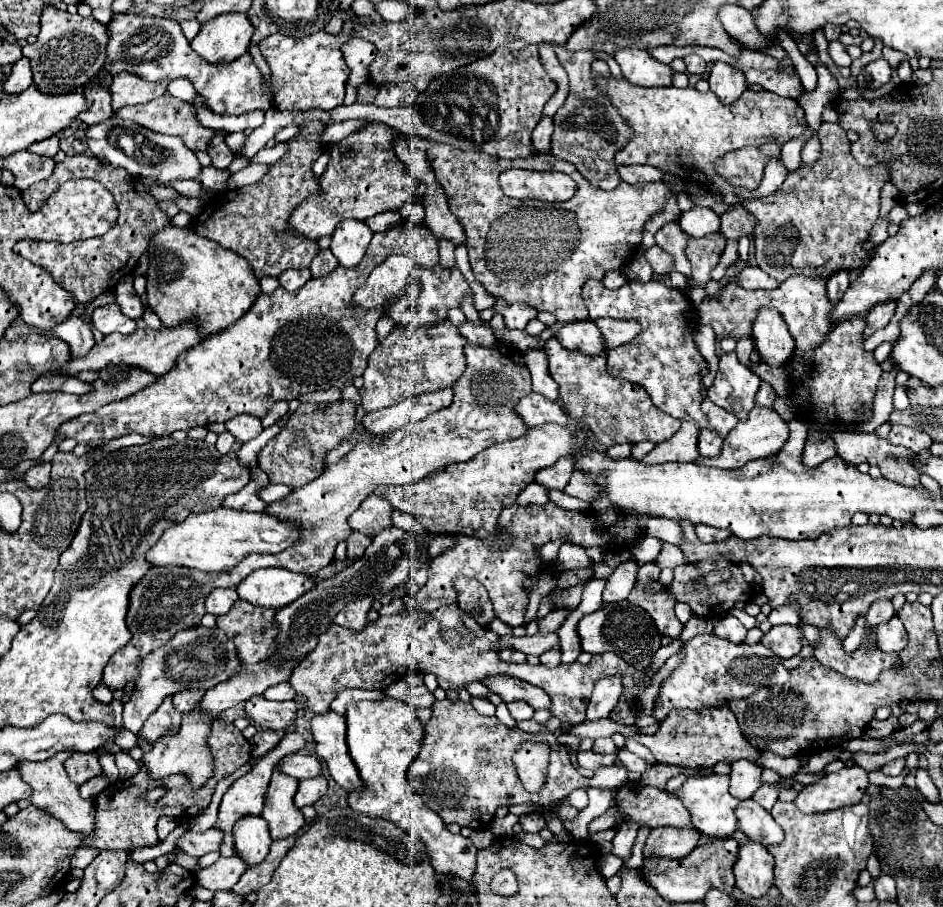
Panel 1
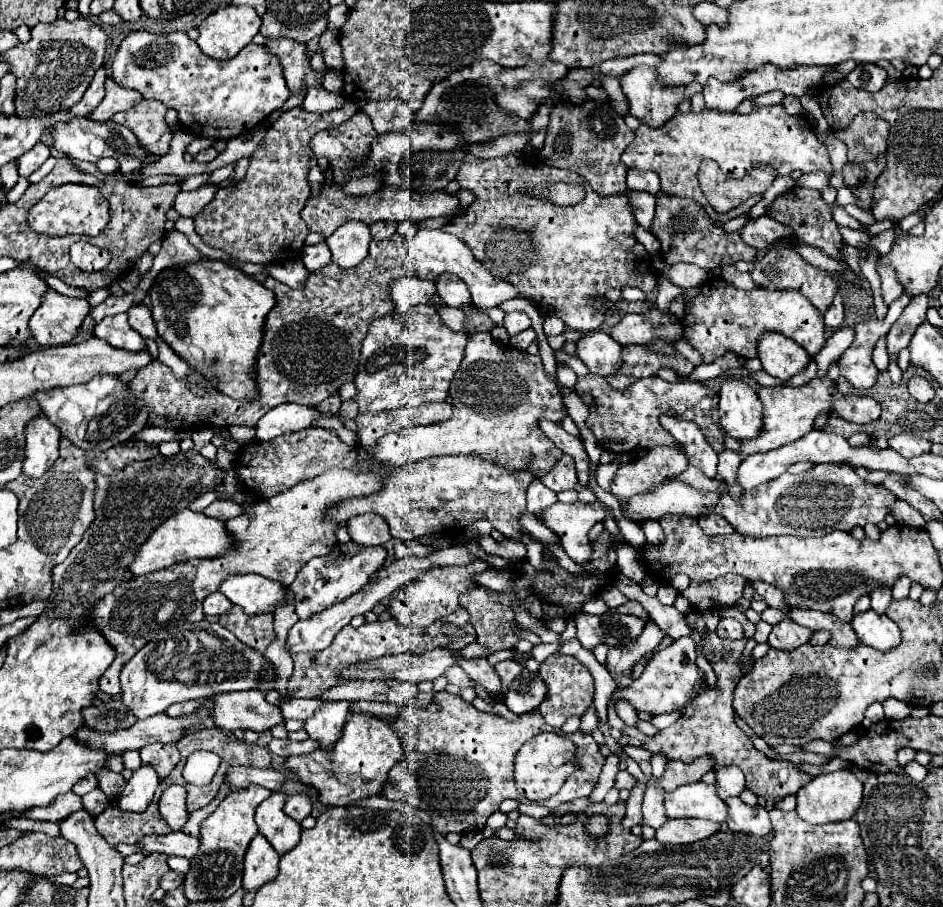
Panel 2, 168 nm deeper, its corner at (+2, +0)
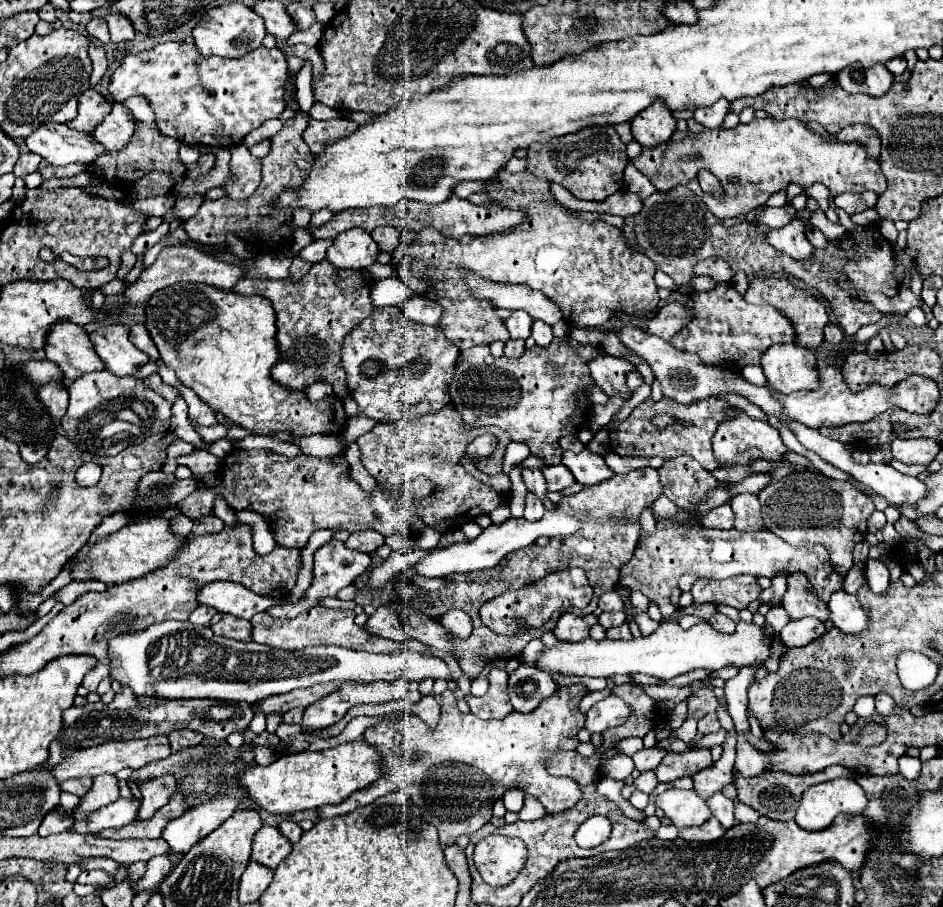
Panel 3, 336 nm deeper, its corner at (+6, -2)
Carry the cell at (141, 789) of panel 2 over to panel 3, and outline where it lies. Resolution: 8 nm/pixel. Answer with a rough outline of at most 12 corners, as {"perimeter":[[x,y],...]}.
{"perimeter":[[119,799],[73,821],[69,831],[95,835],[135,821],[139,799]]}

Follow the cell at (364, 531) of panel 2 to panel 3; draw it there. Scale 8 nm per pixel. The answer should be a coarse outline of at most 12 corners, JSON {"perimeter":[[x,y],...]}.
{"perimeter":[[355,531],[345,541],[347,549],[373,553],[383,545],[377,531]]}

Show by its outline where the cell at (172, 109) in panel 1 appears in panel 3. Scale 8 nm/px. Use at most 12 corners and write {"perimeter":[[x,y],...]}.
{"perimeter":[[121,103],[91,137],[105,151],[119,151],[135,131],[131,111]]}

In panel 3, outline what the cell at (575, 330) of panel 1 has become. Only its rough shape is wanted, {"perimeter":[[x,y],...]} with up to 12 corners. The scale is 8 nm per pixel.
{"perimeter":[[601,355],[589,369],[609,397],[631,397],[631,361]]}

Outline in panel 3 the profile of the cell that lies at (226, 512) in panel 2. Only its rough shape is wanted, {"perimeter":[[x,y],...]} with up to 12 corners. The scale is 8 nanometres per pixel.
{"perimeter":[[201,517],[193,523],[195,535],[223,531],[219,517]]}

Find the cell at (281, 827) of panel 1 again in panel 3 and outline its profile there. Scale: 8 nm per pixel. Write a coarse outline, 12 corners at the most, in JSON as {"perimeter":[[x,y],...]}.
{"perimeter":[[261,827],[251,861],[275,869],[291,845],[279,829]]}

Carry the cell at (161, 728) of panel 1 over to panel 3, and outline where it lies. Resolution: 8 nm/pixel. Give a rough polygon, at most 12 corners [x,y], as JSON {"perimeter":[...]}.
{"perimeter":[[171,775],[141,787],[139,821],[151,819],[177,791]]}

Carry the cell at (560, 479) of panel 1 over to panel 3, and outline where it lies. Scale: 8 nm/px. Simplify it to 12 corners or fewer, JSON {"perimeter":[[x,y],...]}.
{"perimeter":[[547,465],[541,473],[549,491],[563,491],[575,483],[565,465]]}

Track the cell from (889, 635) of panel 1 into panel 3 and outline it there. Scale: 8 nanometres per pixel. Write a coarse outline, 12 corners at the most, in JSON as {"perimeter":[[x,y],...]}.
{"perimeter":[[835,591],[829,617],[845,633],[867,627],[855,595]]}

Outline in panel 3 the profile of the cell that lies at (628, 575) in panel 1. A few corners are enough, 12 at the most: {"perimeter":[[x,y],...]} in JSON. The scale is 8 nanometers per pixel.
{"perimeter":[[617,591],[601,595],[603,611],[623,611],[625,601]]}

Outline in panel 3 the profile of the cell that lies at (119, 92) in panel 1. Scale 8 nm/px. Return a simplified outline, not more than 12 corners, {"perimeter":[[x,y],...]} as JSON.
{"perimeter":[[87,89],[67,125],[91,133],[113,103]]}

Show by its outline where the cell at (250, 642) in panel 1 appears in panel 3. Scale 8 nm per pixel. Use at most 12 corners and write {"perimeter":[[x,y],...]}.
{"perimeter":[[233,615],[211,625],[215,635],[251,641],[251,623]]}

